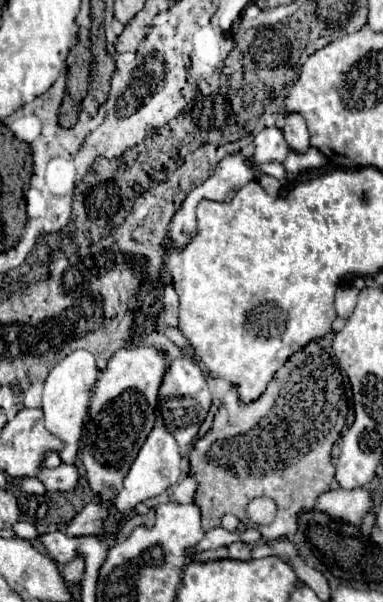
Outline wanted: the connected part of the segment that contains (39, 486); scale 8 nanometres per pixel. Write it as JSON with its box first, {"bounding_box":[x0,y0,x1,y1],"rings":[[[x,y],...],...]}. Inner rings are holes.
{"bounding_box":[21,478,47,494],"rings":[[[25,478],[21,486],[29,494],[47,494],[47,488],[45,488],[45,484],[39,478]]]}

